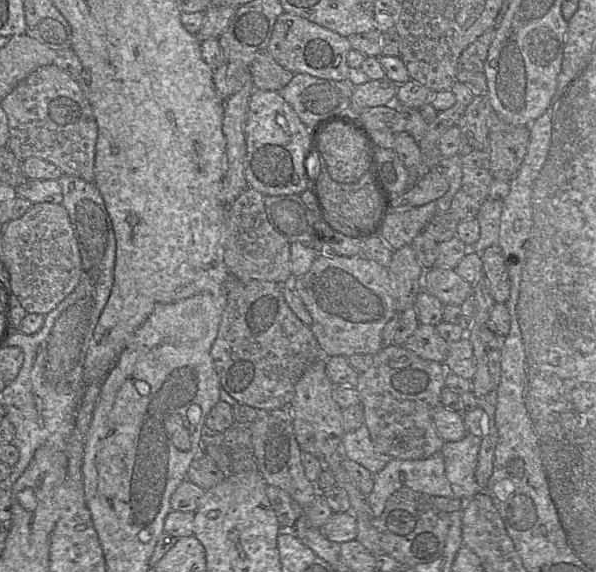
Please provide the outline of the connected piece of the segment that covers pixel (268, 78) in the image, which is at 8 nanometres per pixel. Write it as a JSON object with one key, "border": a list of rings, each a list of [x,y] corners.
{"border":[[[268,49],[255,53],[250,64],[255,89],[278,91],[293,78],[294,73],[279,65]]]}

